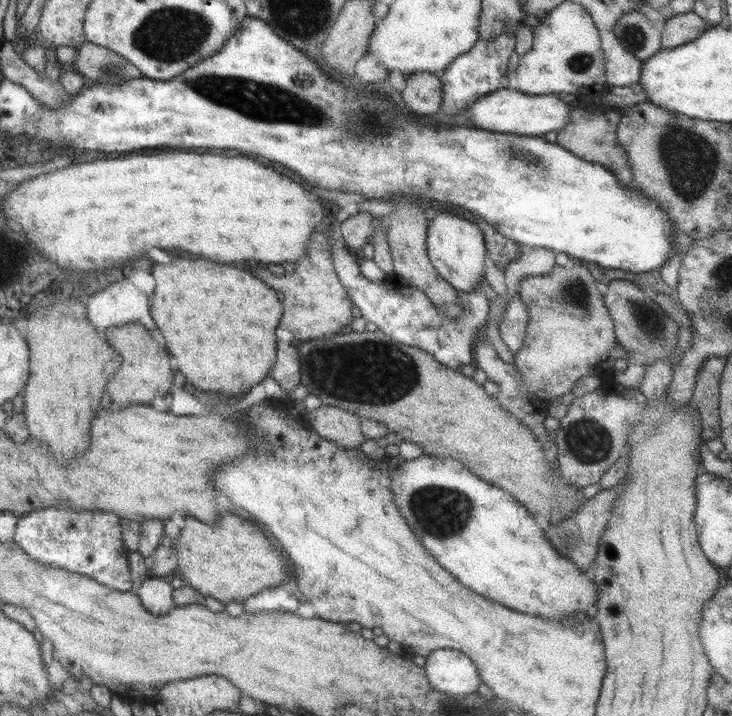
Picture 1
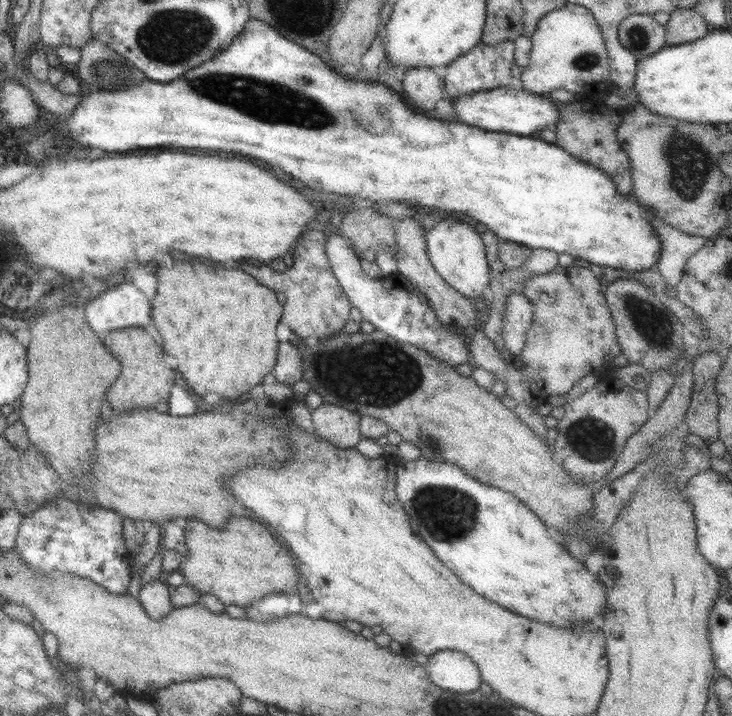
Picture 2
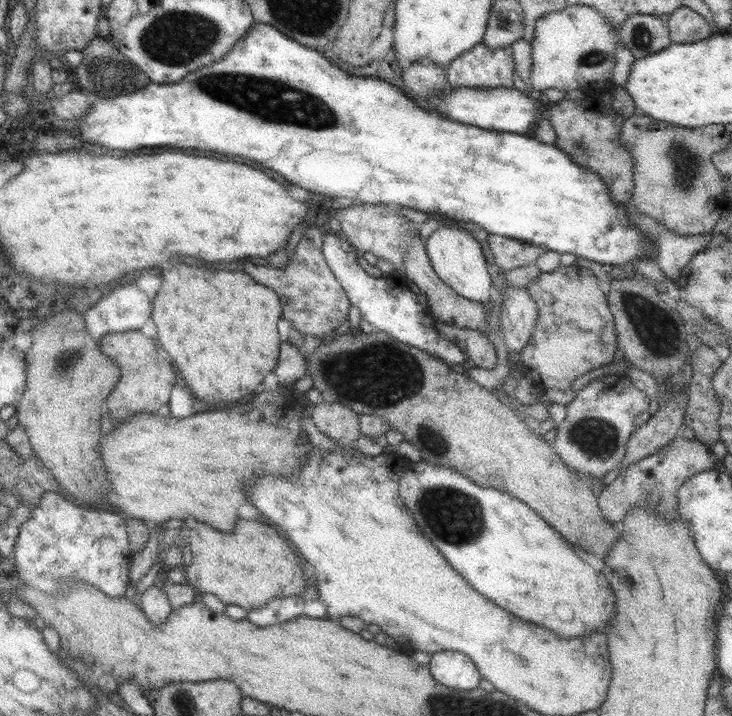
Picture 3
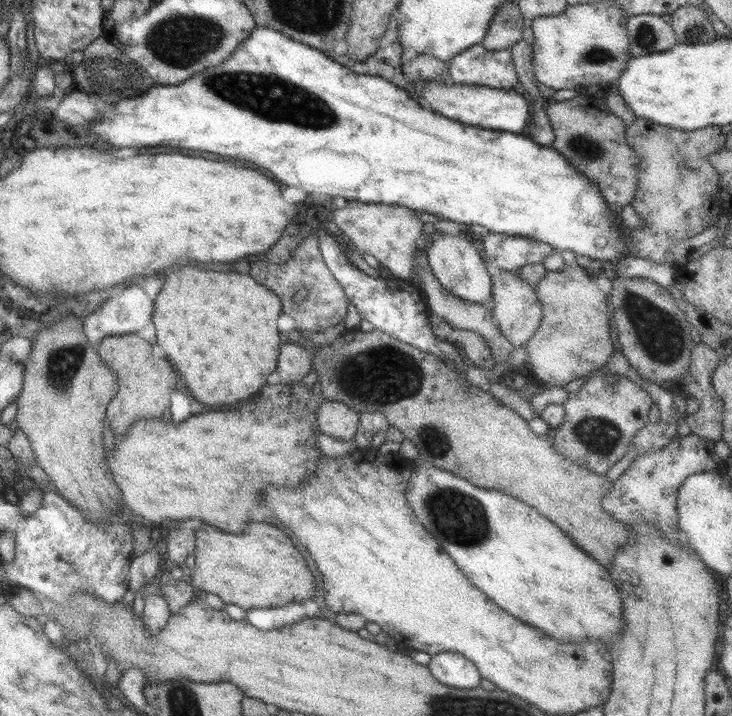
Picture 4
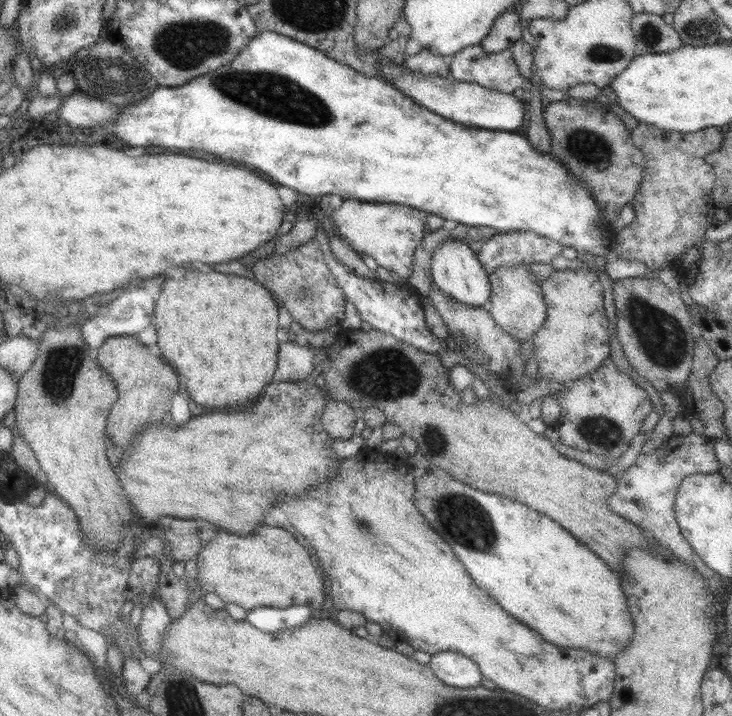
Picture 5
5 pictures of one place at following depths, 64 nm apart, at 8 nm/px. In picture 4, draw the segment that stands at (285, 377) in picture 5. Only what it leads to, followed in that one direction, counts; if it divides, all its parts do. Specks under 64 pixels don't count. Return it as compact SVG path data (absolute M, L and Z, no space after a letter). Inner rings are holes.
M281 343L276 360L275 372L281 384L299 383L311 369L312 356L301 346Z

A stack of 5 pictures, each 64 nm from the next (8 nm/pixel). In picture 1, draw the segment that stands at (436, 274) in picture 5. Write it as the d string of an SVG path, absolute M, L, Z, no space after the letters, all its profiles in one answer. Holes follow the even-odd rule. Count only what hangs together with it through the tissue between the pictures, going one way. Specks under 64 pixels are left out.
M439 213L426 230L426 255L436 272L457 291L471 291L484 279L485 246L477 224L449 213Z

